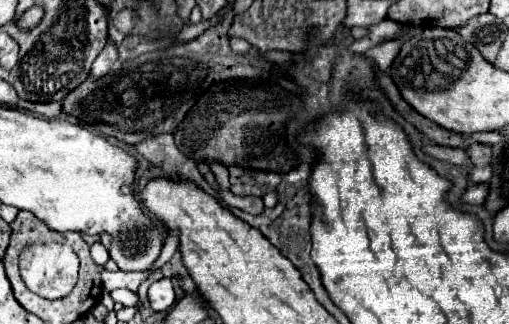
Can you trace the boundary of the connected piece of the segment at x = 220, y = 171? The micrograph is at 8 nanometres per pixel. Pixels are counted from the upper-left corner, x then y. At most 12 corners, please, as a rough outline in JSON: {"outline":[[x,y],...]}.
{"outline":[[212,162],[210,168],[222,190],[230,188],[228,170],[222,162]]}

